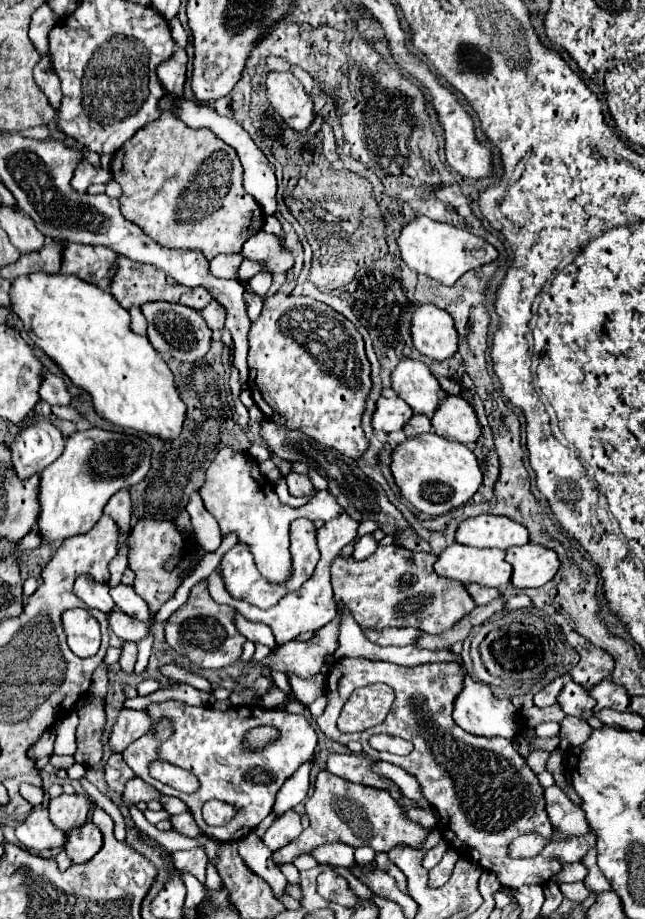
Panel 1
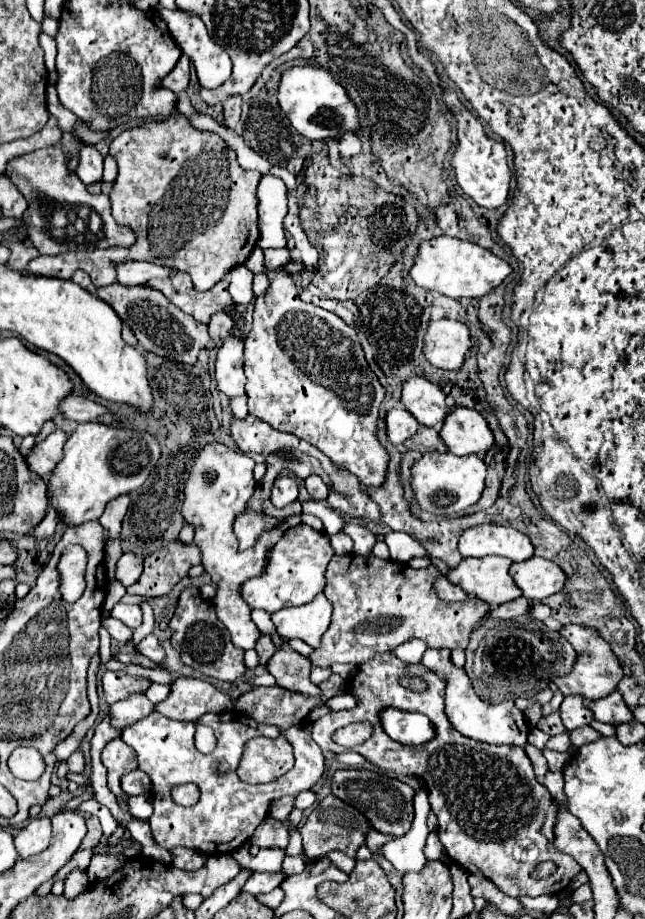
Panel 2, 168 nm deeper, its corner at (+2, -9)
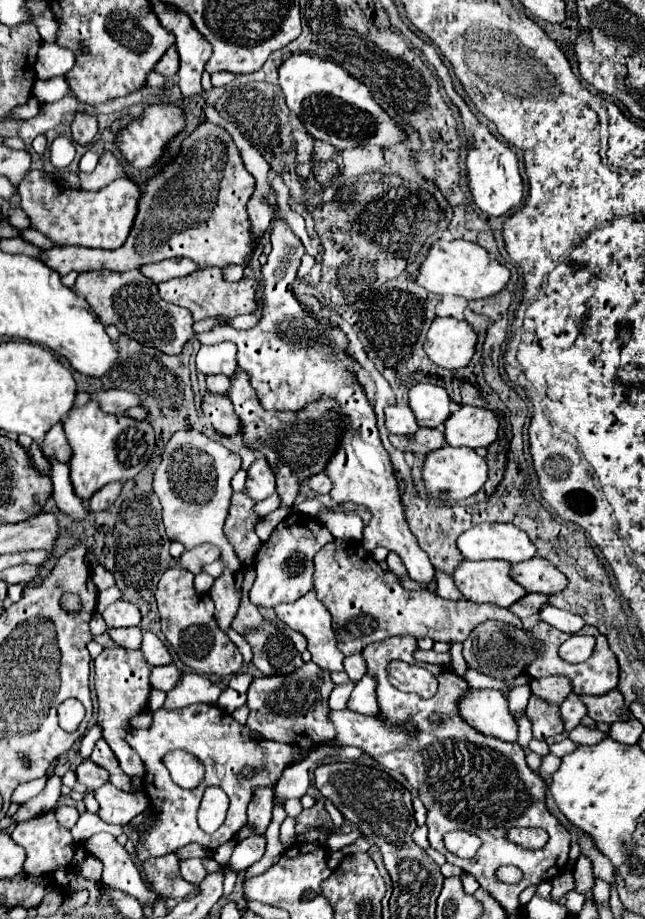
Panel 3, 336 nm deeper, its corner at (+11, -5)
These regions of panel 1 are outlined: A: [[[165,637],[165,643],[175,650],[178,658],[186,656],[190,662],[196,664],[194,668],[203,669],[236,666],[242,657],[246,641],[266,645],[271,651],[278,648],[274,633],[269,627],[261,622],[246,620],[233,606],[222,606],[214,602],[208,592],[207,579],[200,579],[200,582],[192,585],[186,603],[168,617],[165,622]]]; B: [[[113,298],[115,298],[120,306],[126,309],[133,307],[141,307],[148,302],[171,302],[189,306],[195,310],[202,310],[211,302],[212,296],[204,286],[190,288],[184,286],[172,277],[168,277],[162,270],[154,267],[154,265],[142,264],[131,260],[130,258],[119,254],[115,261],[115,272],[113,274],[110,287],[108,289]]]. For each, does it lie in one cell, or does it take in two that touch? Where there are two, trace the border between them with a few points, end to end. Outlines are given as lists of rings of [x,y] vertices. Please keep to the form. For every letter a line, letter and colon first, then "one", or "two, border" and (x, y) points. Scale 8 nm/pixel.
A: two, border (237, 613), (234, 618), (235, 625), (247, 640)
B: one

